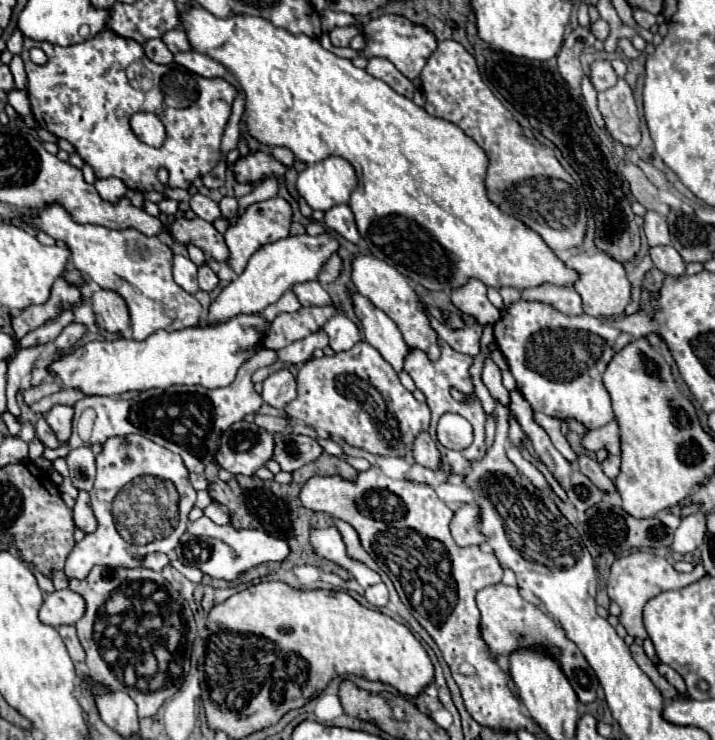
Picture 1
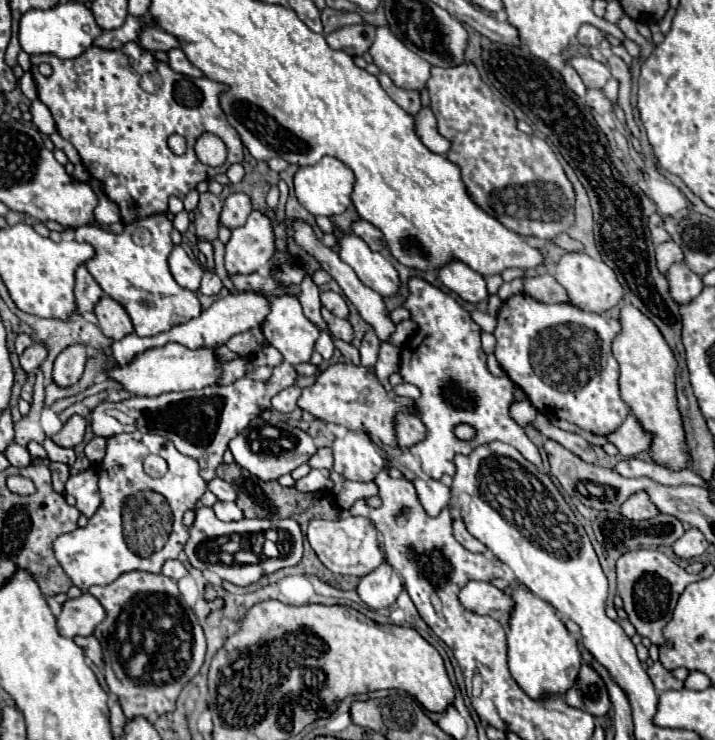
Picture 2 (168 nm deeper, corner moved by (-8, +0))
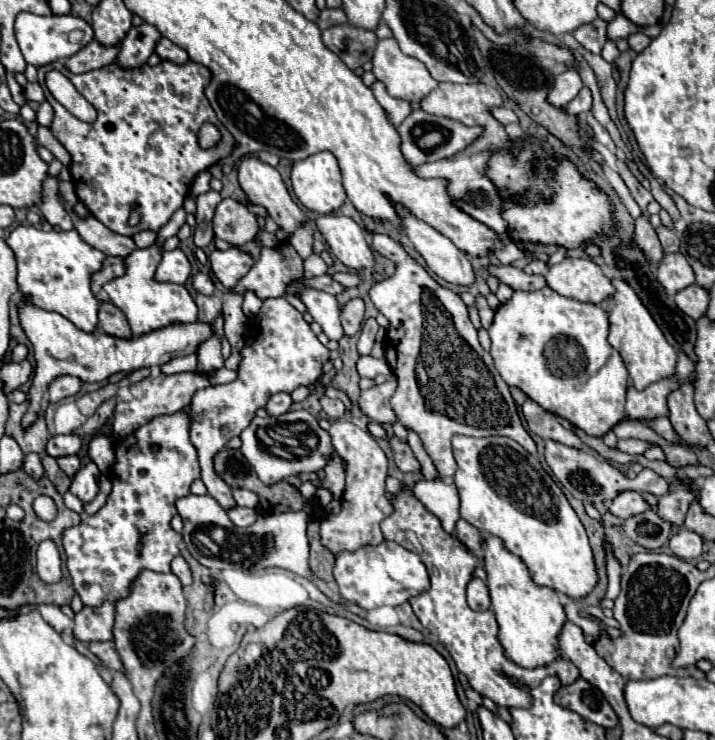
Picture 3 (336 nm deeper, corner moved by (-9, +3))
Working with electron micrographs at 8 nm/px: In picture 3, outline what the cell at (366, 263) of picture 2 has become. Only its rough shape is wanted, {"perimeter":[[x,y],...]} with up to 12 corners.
{"perimeter":[[345,215],[315,225],[349,269],[373,267],[363,229]]}

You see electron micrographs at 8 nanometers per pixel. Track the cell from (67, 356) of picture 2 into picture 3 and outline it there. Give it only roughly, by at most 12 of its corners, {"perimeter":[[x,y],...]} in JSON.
{"perimeter":[[69,375],[49,385],[49,403],[57,403],[79,391],[81,381]]}

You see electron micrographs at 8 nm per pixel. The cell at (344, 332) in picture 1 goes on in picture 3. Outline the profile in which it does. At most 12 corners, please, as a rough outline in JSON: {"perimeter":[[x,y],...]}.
{"perimeter":[[299,289],[299,299],[329,339],[339,341],[343,327],[335,295]]}

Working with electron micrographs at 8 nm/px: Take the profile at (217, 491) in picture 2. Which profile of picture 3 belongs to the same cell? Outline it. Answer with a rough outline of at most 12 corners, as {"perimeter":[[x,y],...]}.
{"perimeter":[[233,489],[237,505],[255,509],[259,497],[247,489]]}

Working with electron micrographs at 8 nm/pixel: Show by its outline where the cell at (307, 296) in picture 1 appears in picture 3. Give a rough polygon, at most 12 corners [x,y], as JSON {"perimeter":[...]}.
{"perimeter":[[351,299],[341,311],[341,323],[347,337],[361,329],[365,305]]}

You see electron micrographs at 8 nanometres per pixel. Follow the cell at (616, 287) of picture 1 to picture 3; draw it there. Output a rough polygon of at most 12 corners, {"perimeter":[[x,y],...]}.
{"perimeter":[[567,257],[545,281],[559,295],[595,305],[615,291],[591,259]]}

